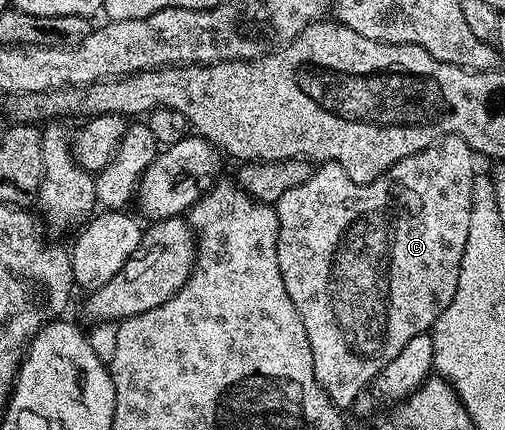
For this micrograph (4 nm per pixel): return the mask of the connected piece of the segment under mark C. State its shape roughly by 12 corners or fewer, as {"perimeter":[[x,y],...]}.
{"perimeter":[[461,137],[274,203],[318,383],[355,406],[450,307]]}

